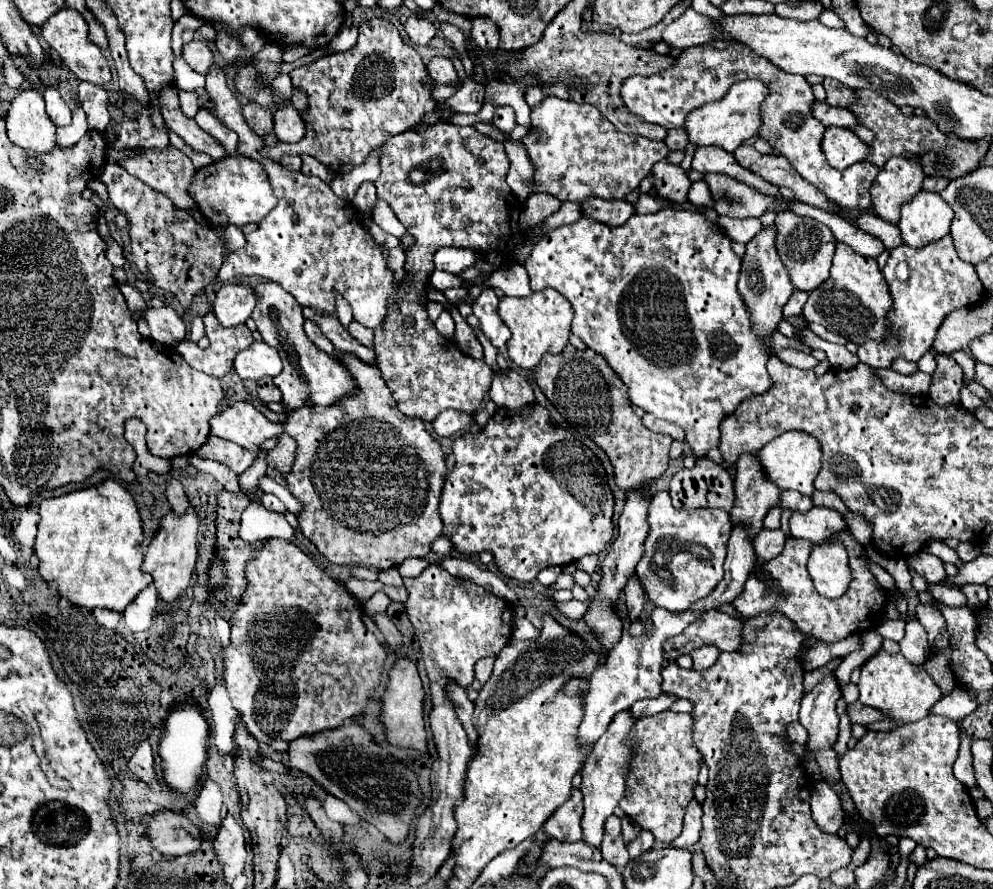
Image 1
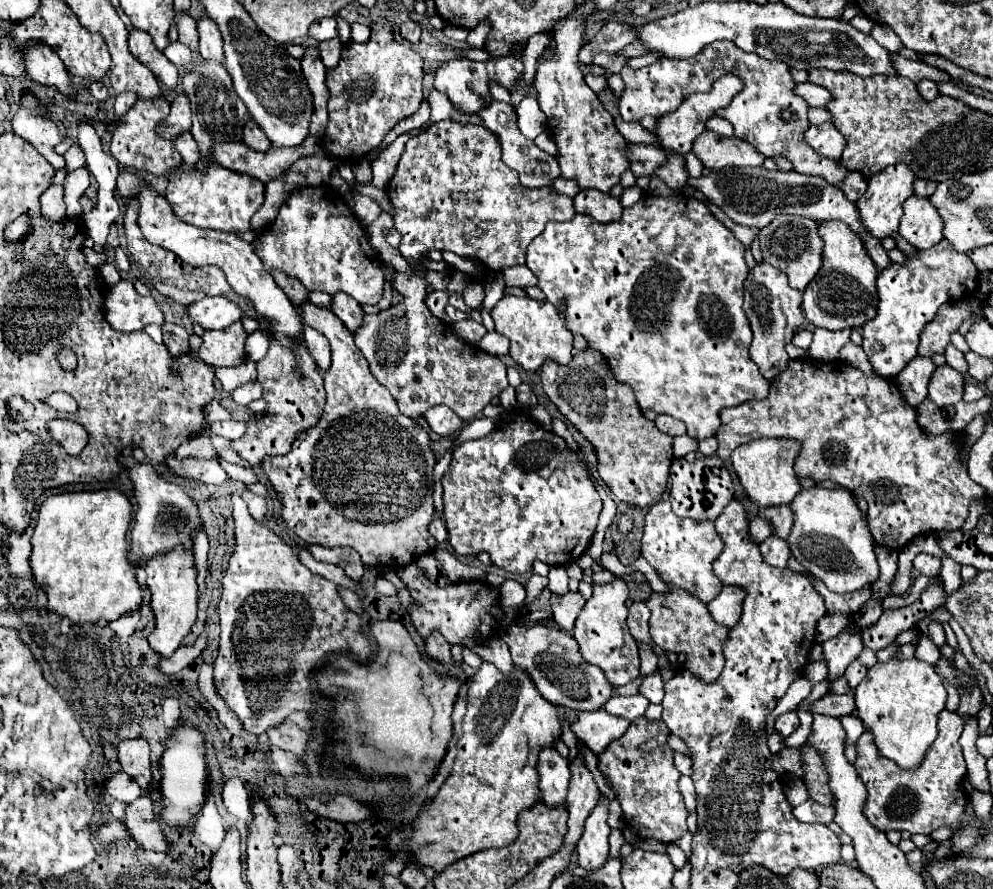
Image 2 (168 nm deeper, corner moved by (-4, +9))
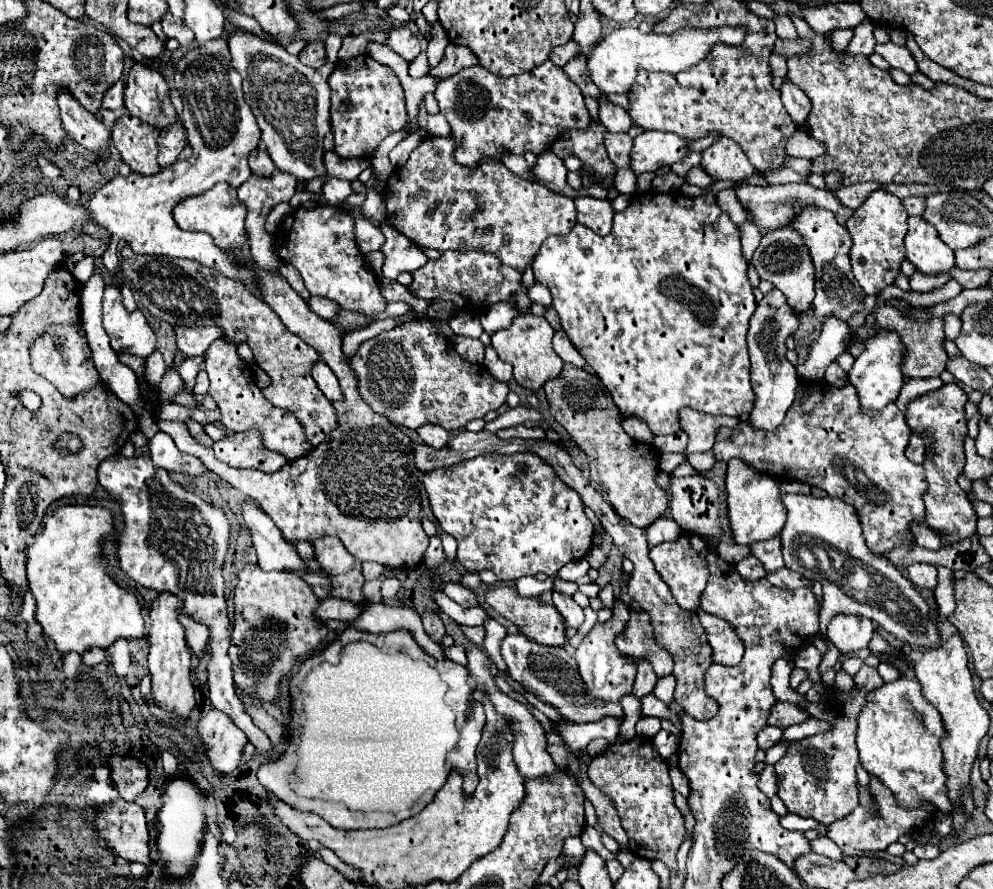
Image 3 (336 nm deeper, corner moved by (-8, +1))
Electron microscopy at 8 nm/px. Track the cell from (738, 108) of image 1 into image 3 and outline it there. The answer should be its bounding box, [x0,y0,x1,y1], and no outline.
[630,130,688,176]

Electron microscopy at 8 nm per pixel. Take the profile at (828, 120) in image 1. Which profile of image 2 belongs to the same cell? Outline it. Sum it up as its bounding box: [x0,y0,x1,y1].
[796,82,832,108]

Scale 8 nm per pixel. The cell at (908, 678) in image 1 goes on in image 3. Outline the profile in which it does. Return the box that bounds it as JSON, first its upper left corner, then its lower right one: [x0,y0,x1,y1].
[856,678,952,814]

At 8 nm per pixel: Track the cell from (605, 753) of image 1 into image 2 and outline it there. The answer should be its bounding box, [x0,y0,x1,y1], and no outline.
[576,796,610,870]

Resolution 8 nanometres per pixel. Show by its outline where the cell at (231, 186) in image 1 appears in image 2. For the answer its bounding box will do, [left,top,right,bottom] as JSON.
[166,162,264,232]

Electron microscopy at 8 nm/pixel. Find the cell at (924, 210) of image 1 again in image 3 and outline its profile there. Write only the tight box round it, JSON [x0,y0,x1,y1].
[904,216,956,276]

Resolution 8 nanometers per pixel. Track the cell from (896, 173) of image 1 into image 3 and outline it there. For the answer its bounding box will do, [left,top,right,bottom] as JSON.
[846,190,908,296]

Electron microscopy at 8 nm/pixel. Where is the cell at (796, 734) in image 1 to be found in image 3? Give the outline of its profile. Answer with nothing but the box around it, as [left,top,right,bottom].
[756,726,784,750]

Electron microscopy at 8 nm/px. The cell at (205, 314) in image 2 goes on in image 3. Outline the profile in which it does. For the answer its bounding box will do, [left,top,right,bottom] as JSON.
[176,326,220,358]

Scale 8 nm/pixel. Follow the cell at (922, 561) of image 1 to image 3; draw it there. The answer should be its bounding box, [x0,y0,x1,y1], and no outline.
[908,564,938,588]

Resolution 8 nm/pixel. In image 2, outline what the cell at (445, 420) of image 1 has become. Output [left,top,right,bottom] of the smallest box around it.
[424,406,462,436]

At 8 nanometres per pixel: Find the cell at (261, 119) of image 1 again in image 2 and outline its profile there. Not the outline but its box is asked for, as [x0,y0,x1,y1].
[244,118,270,152]

